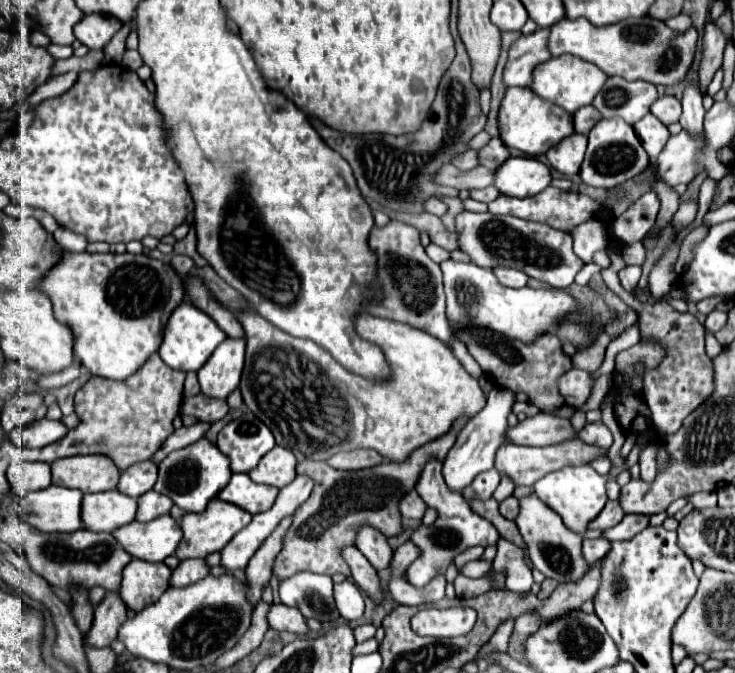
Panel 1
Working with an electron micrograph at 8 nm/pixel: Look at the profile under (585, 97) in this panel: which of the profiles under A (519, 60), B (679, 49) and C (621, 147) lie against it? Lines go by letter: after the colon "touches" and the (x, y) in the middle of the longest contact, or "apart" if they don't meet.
A: touches (535, 68)
B: touches (584, 59)
C: apart

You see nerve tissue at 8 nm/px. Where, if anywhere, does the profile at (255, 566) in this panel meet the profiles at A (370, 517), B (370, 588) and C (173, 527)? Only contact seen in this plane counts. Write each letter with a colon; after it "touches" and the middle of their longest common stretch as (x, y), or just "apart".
A: touches (280, 546)
B: apart
C: apart

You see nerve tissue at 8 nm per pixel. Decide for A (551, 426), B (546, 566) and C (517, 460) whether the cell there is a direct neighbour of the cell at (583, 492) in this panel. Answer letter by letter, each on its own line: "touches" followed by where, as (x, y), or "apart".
A: apart
B: touches (558, 514)
C: touches (560, 469)

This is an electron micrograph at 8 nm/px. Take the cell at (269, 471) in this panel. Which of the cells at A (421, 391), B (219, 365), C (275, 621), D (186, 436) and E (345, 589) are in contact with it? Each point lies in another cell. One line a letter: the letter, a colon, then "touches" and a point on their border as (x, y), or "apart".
A: touches (288, 450)
B: apart
C: apart
D: apart
E: apart

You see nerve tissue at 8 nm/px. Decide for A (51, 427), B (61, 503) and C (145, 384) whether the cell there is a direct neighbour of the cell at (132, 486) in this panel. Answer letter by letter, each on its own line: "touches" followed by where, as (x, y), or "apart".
A: apart
B: apart
C: touches (135, 463)

